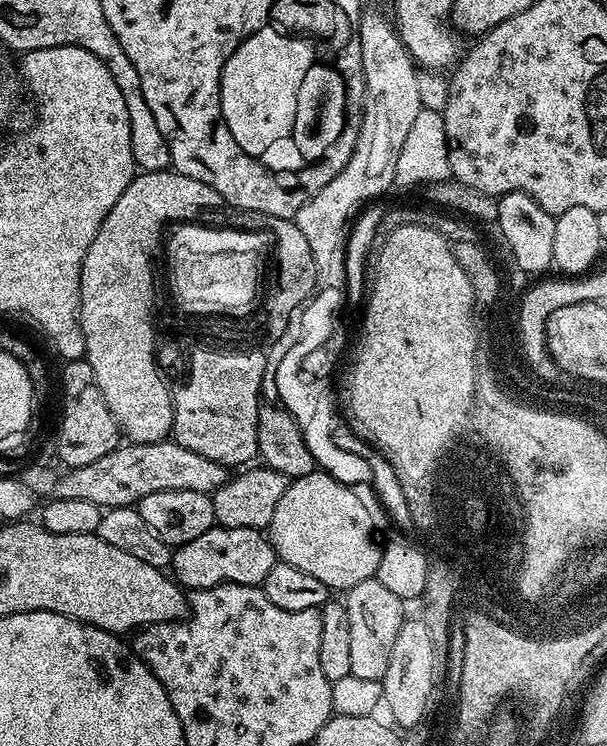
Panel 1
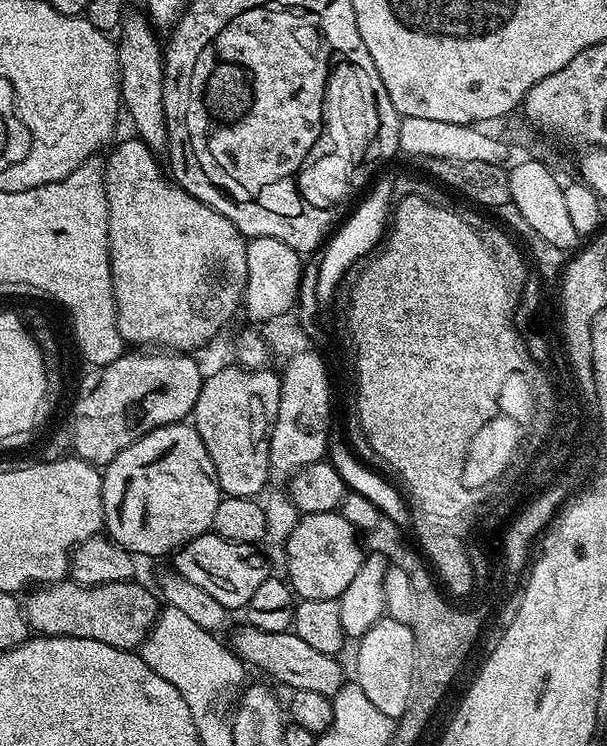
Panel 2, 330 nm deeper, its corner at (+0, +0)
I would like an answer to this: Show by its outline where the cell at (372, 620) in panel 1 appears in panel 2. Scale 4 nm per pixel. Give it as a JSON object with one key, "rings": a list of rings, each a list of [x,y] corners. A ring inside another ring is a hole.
{"rings":[[[381,618],[366,630],[366,634],[359,637],[356,648],[356,676],[355,683],[360,689],[386,714],[393,722],[399,720],[410,702],[412,693],[412,675],[416,672],[416,647],[414,634],[408,624],[397,620]]]}

